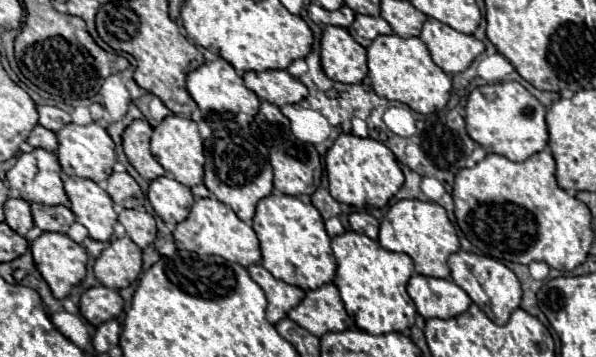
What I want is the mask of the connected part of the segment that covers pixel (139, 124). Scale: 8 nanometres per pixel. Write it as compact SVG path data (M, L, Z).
M134 119L122 135L122 147L130 165L148 181L166 175L166 171L150 153L150 135L152 125L144 119Z

